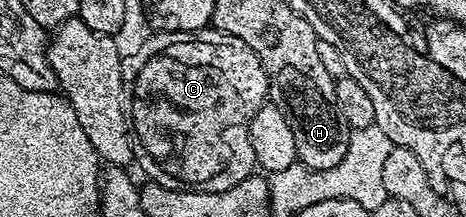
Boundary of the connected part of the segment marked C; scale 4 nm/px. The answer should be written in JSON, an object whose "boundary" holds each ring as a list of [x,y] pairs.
{"boundary":[[[211,26],[196,32],[157,31],[149,40],[144,40],[137,46],[132,57],[127,57],[123,65],[121,94],[127,113],[135,163],[137,165],[140,163],[141,170],[148,175],[147,179],[151,183],[166,186],[170,190],[221,192],[230,190],[230,186],[238,186],[238,182],[242,182],[257,171],[254,146],[250,146],[250,122],[268,100],[268,75],[262,62],[258,62],[258,54],[254,54],[254,50],[250,50],[250,46],[242,42],[242,38],[234,38],[229,32],[217,32]]]}

